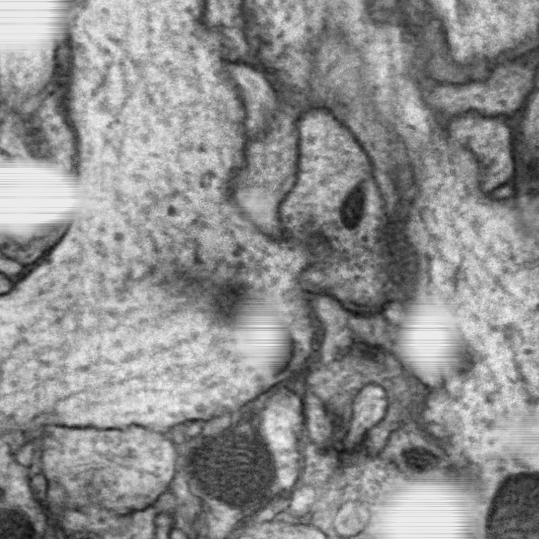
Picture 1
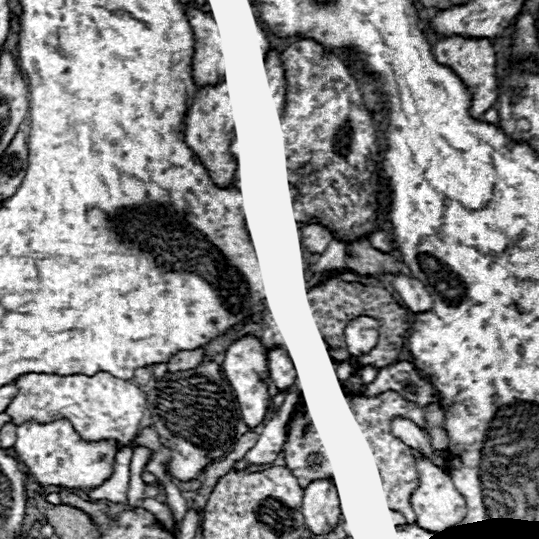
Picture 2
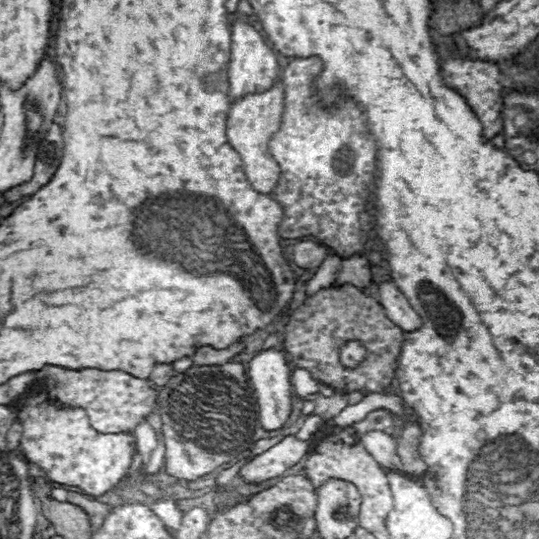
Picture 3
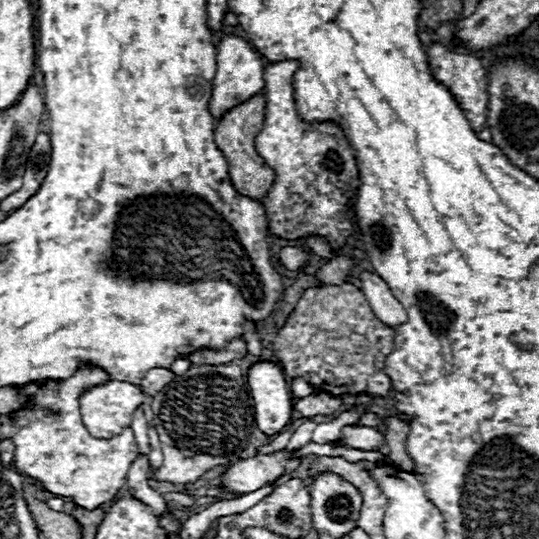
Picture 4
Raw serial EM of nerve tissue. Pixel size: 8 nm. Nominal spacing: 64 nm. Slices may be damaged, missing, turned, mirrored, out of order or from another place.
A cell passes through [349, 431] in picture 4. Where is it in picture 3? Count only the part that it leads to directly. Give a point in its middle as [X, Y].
[382, 447]

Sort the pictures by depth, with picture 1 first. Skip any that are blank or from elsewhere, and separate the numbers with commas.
1, 2, 3, 4

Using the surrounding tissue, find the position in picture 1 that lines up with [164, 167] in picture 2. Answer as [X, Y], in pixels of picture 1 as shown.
[213, 223]

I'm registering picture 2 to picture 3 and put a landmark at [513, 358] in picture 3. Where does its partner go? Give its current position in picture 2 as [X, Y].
[524, 327]

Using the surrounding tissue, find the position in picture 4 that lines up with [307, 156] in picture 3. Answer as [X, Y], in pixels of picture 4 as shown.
[295, 158]

